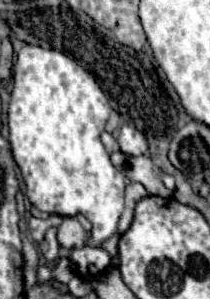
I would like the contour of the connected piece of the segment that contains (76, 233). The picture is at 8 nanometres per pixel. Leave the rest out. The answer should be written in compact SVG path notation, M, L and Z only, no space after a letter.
M64 217L62 225L58 227L58 243L64 249L80 249L84 247L86 231L82 229L80 221L76 217Z

